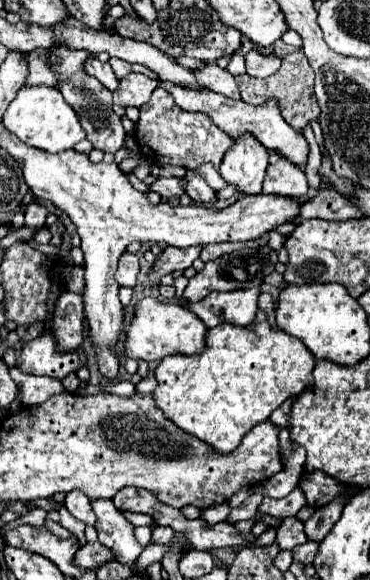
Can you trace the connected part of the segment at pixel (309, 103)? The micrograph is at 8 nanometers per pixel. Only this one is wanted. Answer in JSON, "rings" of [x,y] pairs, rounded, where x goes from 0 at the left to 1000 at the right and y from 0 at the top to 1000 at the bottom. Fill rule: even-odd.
{"rings":[[[795,88],[784,95],[773,95],[762,102],[762,116],[719,136],[686,136],[676,129],[643,129],[638,143],[649,150],[654,171],[676,181],[714,181],[730,171],[751,174],[751,188],[757,198],[773,205],[778,216],[789,216],[795,222],[816,226],[816,219],[827,219],[843,205],[859,205],[865,188],[849,167],[849,122],[838,119],[838,109],[827,105],[827,95],[816,88]]]}

